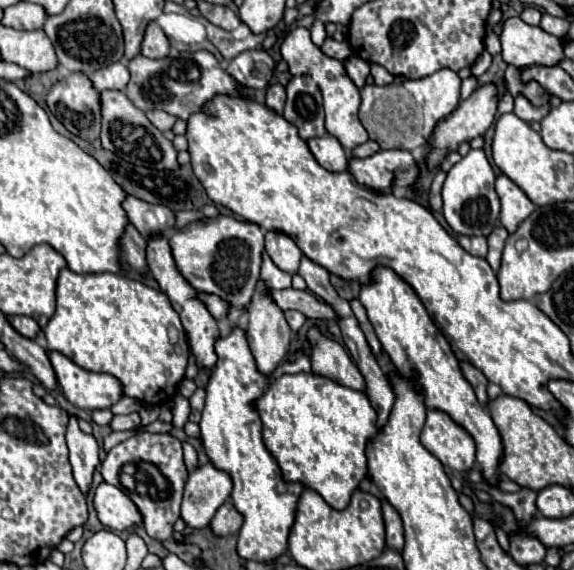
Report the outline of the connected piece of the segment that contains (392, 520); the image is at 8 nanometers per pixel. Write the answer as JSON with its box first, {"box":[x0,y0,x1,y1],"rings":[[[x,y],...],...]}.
{"box":[382,498,404,550],"rings":[[[386,498],[382,500],[382,514],[384,514],[384,522],[386,522],[386,544],[392,550],[402,550],[402,542],[404,542],[404,532],[402,532],[402,520],[398,516],[398,512],[386,502]]]}

